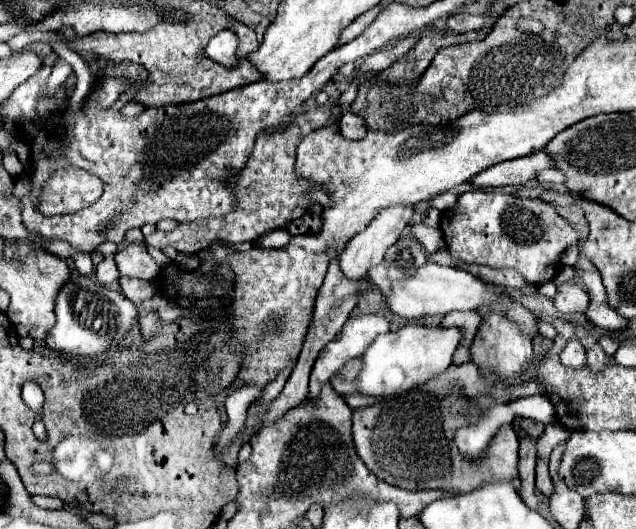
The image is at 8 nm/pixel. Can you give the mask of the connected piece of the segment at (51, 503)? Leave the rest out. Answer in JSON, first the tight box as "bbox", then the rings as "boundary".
{"bbox":[32,496,64,510],"boundary":[[[32,496],[32,502],[38,504],[40,508],[58,510],[64,507],[64,502],[60,498],[46,498],[46,496]]]}

